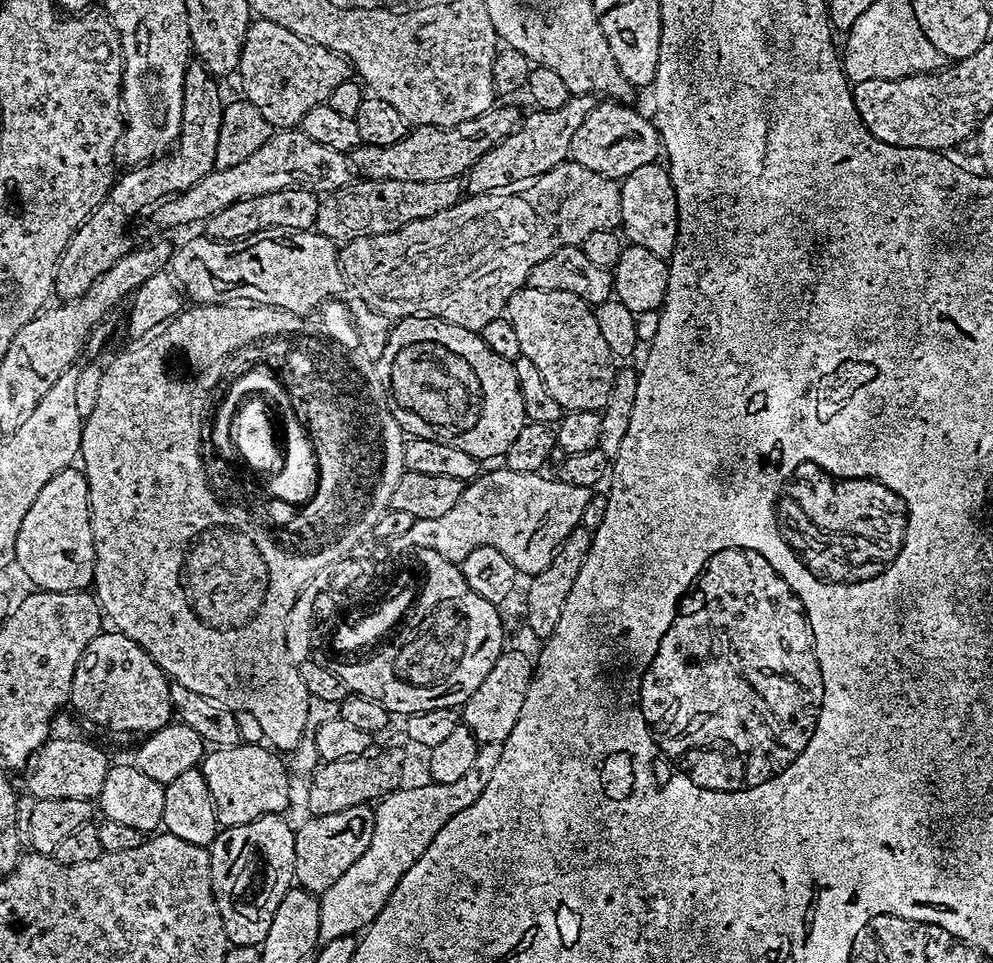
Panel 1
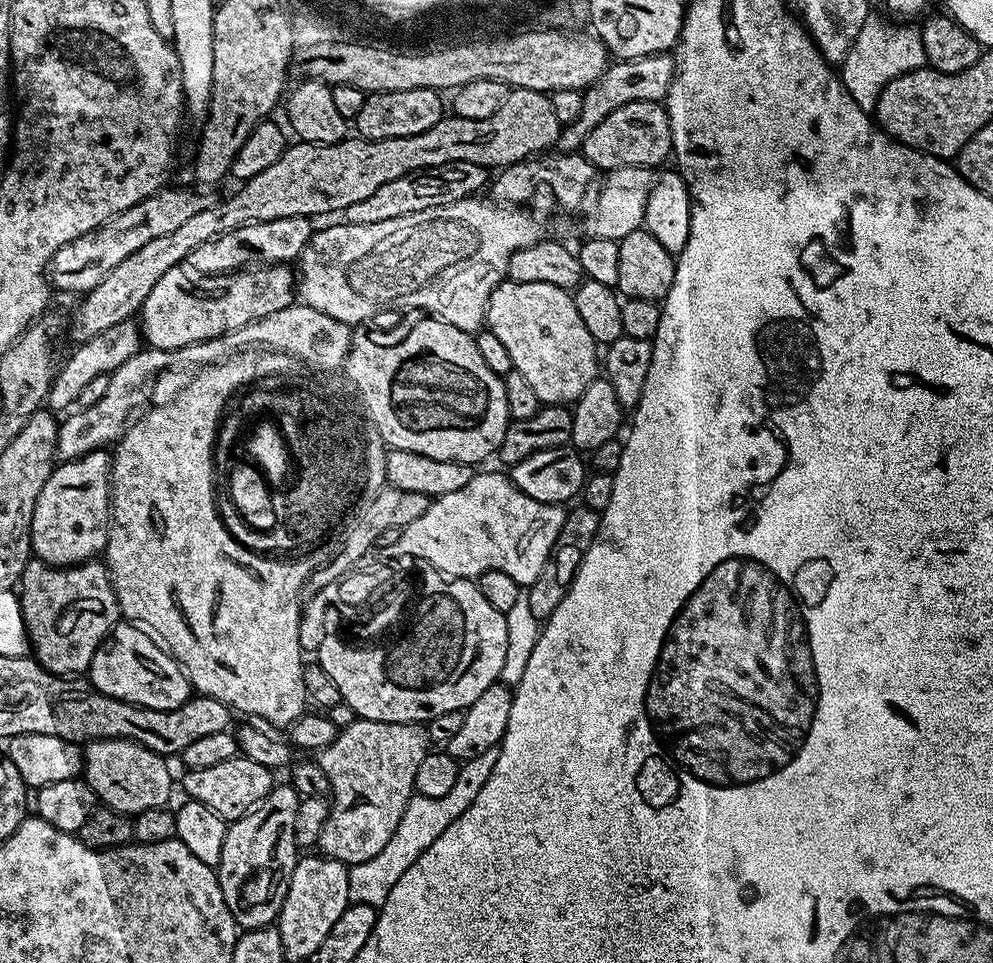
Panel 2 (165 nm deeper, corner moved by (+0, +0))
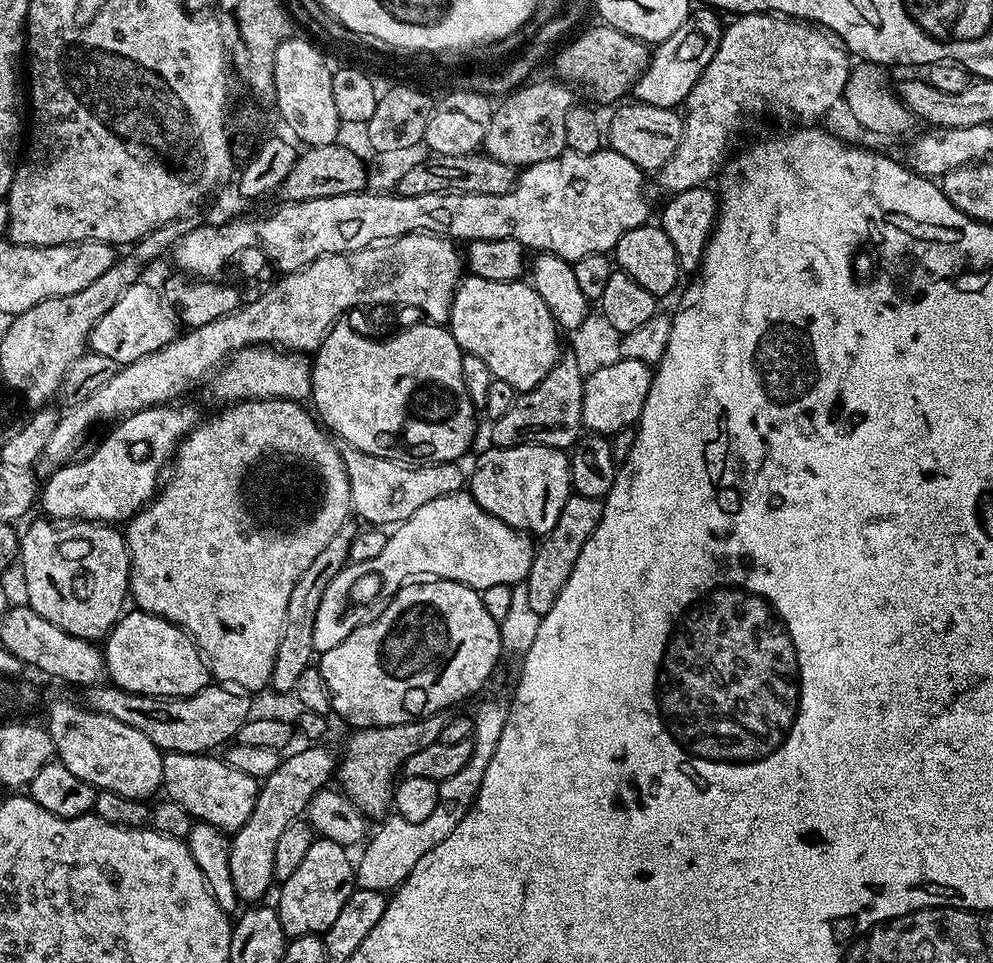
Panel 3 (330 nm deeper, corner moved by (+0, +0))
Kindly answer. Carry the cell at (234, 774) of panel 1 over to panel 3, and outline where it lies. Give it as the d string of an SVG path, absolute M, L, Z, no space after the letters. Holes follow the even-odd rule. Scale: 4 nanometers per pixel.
M165 752L162 762L162 792L165 797L178 806L182 806L197 821L213 824L225 834L234 834L250 818L254 810L254 802L260 793L260 784L250 774L242 774L242 770L234 770L227 759L216 757L216 754L182 754L181 752Z

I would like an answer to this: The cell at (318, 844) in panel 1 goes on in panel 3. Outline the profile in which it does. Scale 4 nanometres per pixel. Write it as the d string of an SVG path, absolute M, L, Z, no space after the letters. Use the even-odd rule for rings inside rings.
M437 714L420 716L405 724L355 729L351 733L353 736L344 744L345 756L342 756L338 764L339 787L344 795L349 796L365 816L387 817L392 808L392 789L398 780L398 770L403 769L410 754L418 754L418 750L436 743L442 734L442 726L446 726L447 721L447 715Z

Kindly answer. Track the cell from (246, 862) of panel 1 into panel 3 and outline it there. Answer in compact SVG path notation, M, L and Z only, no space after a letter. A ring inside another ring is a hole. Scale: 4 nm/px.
M304 746L293 756L285 755L280 765L260 784L260 793L254 802L250 818L238 829L230 840L230 878L234 878L234 890L244 902L260 902L274 884L274 850L278 837L290 822L301 819L308 811L310 798L319 788L329 787L338 768L338 756L328 746Z

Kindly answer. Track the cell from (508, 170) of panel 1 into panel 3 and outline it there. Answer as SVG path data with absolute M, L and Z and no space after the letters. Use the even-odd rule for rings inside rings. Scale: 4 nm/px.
M693 7L688 13L688 21L678 26L670 38L651 49L646 70L632 85L631 95L642 104L679 109L690 90L694 90L694 82L702 78L706 66L710 66L710 58L714 58L718 50L718 42L724 36L725 29L720 19L721 13L715 8Z

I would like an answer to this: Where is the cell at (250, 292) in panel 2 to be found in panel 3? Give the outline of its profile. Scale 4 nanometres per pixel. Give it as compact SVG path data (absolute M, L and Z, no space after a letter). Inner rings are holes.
M144 283L130 286L130 290L126 290L126 294L122 294L122 298L118 298L118 303L110 309L110 314L102 314L102 318L98 318L98 326L94 326L88 339L91 351L114 358L117 366L146 358L146 354L154 354L154 350L162 350L162 346L175 340L178 335L178 321L161 289Z

